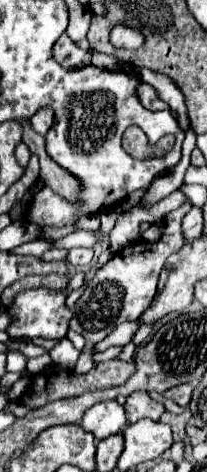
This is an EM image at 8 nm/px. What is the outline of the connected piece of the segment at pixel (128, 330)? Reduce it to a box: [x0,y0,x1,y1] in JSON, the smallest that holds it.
[93,321,139,351]

